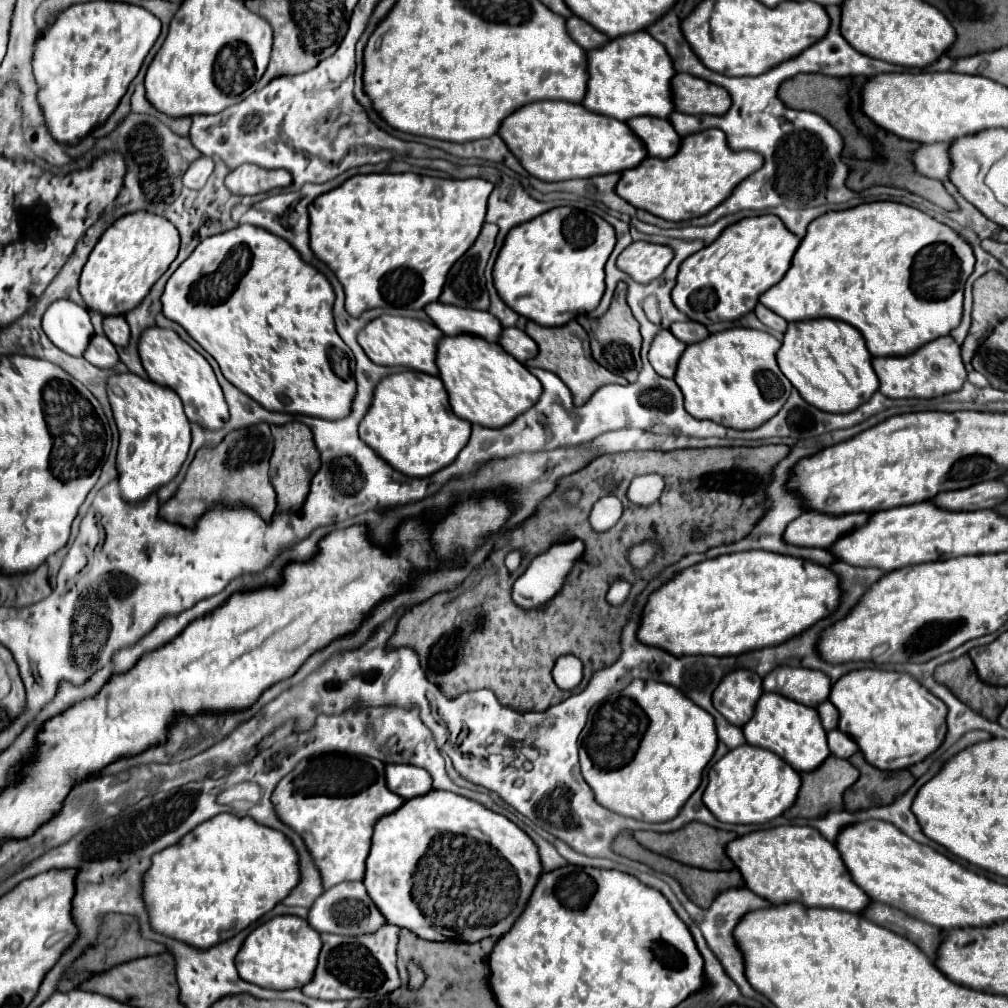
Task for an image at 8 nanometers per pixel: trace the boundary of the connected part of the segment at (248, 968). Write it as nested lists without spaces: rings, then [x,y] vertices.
[[[276,916],[248,934],[246,942],[242,944],[236,956],[238,974],[246,982],[252,982],[260,988],[270,990],[302,988],[314,978],[320,948],[322,948],[320,934],[312,930],[308,920],[298,916]]]

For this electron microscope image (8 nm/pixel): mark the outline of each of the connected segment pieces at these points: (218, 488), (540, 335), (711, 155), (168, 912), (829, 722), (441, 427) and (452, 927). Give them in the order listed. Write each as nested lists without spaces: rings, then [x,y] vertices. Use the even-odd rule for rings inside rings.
[[[258,422],[248,428],[232,430],[218,446],[204,446],[196,452],[184,482],[178,486],[176,494],[160,506],[160,516],[168,522],[182,526],[194,526],[198,516],[214,504],[246,504],[252,506],[264,520],[276,510],[276,494],[268,478],[268,458],[272,456],[272,434],[266,422]]]
[[[572,320],[560,328],[546,328],[536,322],[528,322],[526,334],[530,334],[530,338],[534,338],[534,342],[538,342],[538,348],[540,348],[538,358],[532,358],[526,364],[536,366],[536,368],[546,368],[546,370],[558,374],[562,378],[562,382],[570,388],[576,406],[582,406],[584,402],[588,402],[590,396],[604,384],[626,384],[626,380],[622,376],[612,374],[610,370],[598,366],[598,362],[592,360],[588,334],[576,320]]]
[[[712,128],[684,136],[680,142],[680,150],[670,158],[662,160],[648,156],[636,168],[624,170],[614,190],[634,208],[646,210],[664,220],[682,222],[704,216],[712,208],[722,204],[736,188],[736,184],[762,168],[762,164],[764,158],[758,152],[732,152],[726,144],[724,132]]]
[[[224,812],[202,822],[180,842],[152,856],[152,866],[144,876],[144,900],[150,924],[156,932],[176,940],[182,938],[182,942],[190,942],[190,946],[204,950],[236,936],[252,922],[260,920],[266,912],[280,904],[298,886],[298,882],[300,856],[286,834],[258,824],[250,816],[240,818]]]
[[[824,700],[816,710],[818,710],[818,714],[820,714],[820,720],[822,720],[824,730],[834,730],[834,728],[838,728],[838,710],[830,704],[830,700]]]
[[[406,370],[406,372],[396,372],[396,374],[386,376],[376,386],[372,404],[370,404],[366,416],[362,418],[358,432],[360,432],[360,438],[372,450],[376,450],[376,454],[382,456],[390,466],[394,466],[398,472],[402,472],[406,476],[424,478],[424,476],[430,476],[430,474],[438,472],[440,468],[448,466],[450,462],[454,462],[454,458],[458,456],[458,452],[466,446],[466,442],[470,438],[470,428],[472,428],[470,422],[464,422],[450,410],[448,394],[438,376],[422,374],[416,370]]]
[[[430,790],[426,796],[404,802],[402,810],[378,820],[378,826],[374,826],[372,850],[366,860],[364,886],[390,924],[408,928],[424,940],[480,942],[488,936],[500,938],[514,926],[540,874],[542,864],[538,848],[522,828],[474,800],[454,792]]]

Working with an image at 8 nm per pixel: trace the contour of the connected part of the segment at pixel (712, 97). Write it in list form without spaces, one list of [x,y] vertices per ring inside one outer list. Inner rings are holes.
[[[676,74],[670,82],[674,110],[682,114],[726,114],[730,96],[724,88],[690,74]]]

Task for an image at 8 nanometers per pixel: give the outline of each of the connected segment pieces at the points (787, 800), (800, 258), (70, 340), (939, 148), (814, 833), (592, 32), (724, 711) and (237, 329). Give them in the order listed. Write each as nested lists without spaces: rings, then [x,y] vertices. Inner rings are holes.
[[[742,744],[728,750],[710,770],[704,790],[704,806],[728,824],[766,824],[790,808],[800,790],[800,774],[766,748]]]
[[[868,202],[848,210],[826,212],[810,222],[792,266],[784,278],[760,296],[760,304],[788,322],[836,318],[862,332],[872,356],[904,356],[926,342],[950,334],[962,318],[966,278],[974,270],[968,242],[946,224],[898,202]]]
[[[72,300],[52,302],[52,306],[44,312],[42,328],[60,350],[72,356],[82,356],[94,336],[86,308],[74,304]]]
[[[922,144],[918,150],[912,152],[912,162],[920,174],[938,180],[948,180],[950,158],[946,144]]]
[[[776,826],[770,830],[756,830],[726,844],[726,854],[740,870],[746,888],[750,888],[760,898],[766,898],[772,904],[782,902],[800,902],[806,908],[836,908],[846,912],[862,912],[872,900],[852,882],[840,854],[832,842],[826,842],[818,830],[812,826]]]
[[[578,16],[566,18],[566,30],[570,38],[574,38],[574,42],[580,44],[584,50],[592,50],[608,42],[608,36],[604,36],[602,32],[598,32],[596,28],[592,28],[588,22],[584,22]]]
[[[732,670],[714,690],[714,708],[736,726],[744,726],[754,714],[754,706],[762,696],[762,678],[750,670]]]
[[[242,224],[234,230],[206,238],[168,278],[160,302],[164,316],[178,322],[208,354],[212,354],[212,358],[220,364],[222,374],[232,384],[236,384],[244,394],[250,394],[258,404],[266,406],[268,410],[318,416],[326,420],[338,420],[344,418],[346,412],[350,412],[350,400],[356,394],[354,380],[356,360],[352,350],[344,344],[344,340],[338,336],[334,328],[332,320],[334,290],[330,282],[314,266],[306,264],[284,238],[250,224]],[[244,256],[246,260],[250,256],[250,268],[234,286],[228,280],[228,272],[230,270],[234,272],[234,268],[242,268]],[[202,266],[218,268],[212,274],[202,274]],[[212,276],[220,276],[218,286],[210,286],[212,294],[194,296],[192,288],[202,278]],[[230,286],[234,290],[224,300],[224,288]]]

